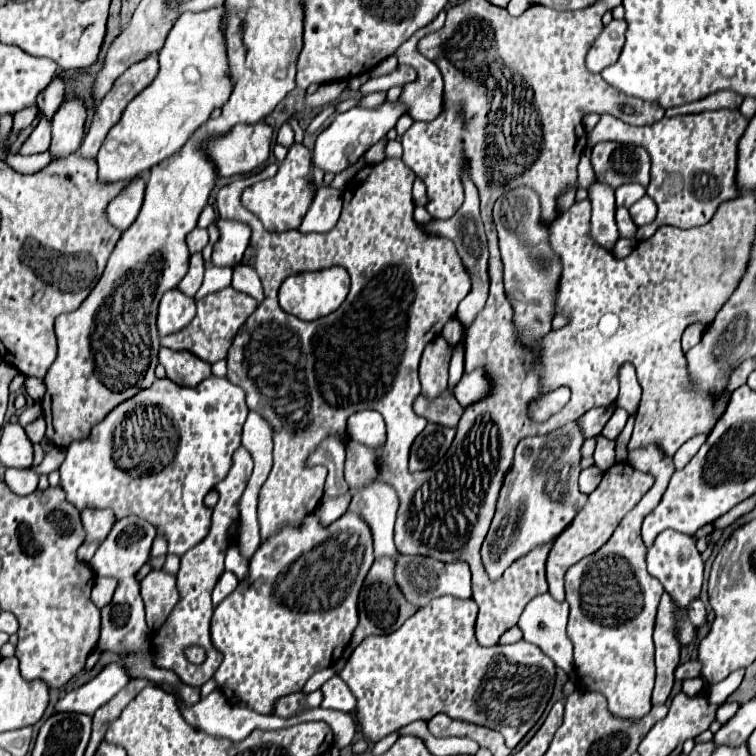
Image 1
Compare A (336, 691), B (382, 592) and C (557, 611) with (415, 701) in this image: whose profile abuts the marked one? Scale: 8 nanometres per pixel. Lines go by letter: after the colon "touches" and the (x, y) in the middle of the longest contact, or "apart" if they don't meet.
A: touches (350, 691)
B: touches (384, 634)
C: touches (541, 650)

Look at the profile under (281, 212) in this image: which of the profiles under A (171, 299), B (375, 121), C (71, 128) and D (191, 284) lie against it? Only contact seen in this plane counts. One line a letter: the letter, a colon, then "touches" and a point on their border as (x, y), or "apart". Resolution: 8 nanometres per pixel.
A: apart
B: touches (310, 159)
C: apart
D: apart

